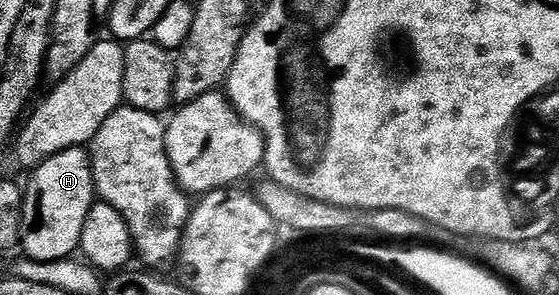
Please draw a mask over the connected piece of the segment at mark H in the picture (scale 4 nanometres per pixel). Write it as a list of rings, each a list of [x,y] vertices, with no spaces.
[[[84,147],[68,148],[51,158],[44,160],[39,167],[32,169],[29,185],[23,188],[23,203],[21,205],[21,242],[20,251],[28,259],[40,263],[68,260],[80,249],[83,222],[87,222],[87,214],[95,203],[93,186],[93,162]]]

